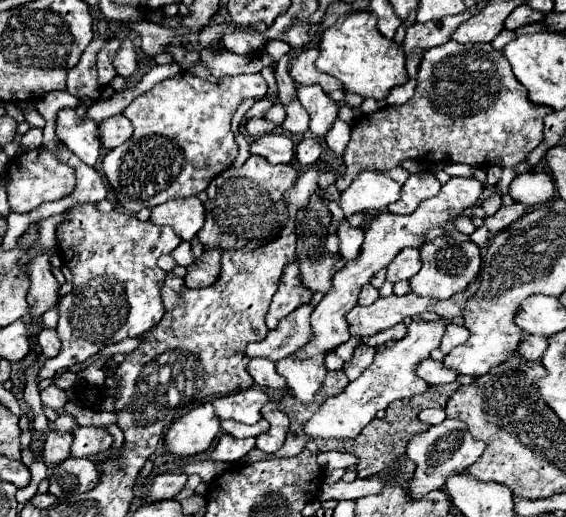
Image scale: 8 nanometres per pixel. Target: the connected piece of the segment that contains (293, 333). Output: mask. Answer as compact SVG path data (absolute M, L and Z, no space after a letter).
M302 305L292 315L288 315L278 329L270 331L266 339L248 343L244 349L246 357L266 357L272 361L280 361L288 357L294 349L298 349L302 343L306 343L306 335L310 335L310 311L314 307Z

